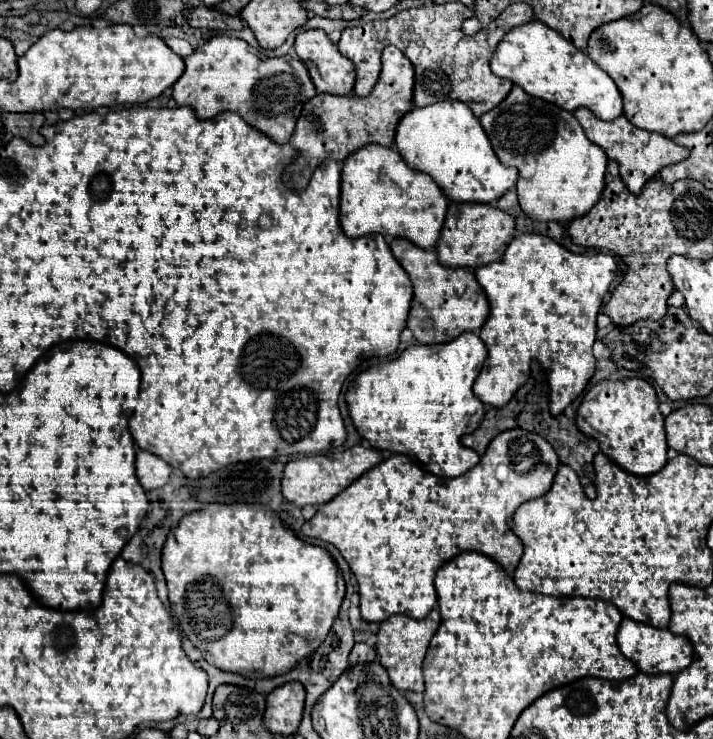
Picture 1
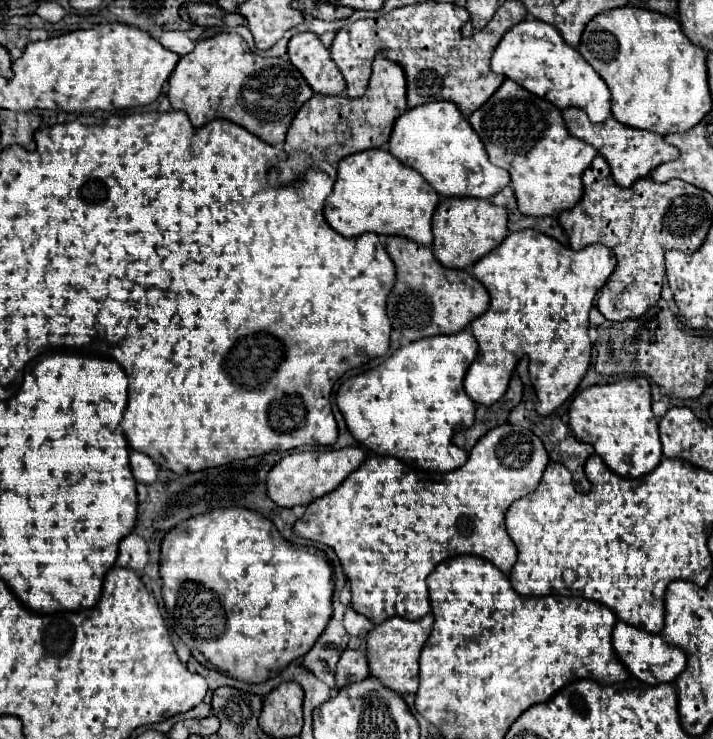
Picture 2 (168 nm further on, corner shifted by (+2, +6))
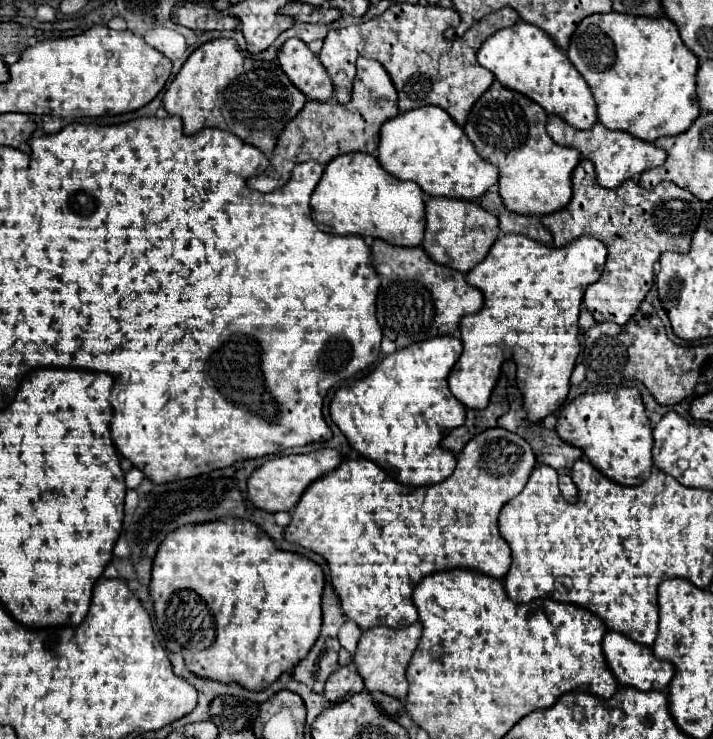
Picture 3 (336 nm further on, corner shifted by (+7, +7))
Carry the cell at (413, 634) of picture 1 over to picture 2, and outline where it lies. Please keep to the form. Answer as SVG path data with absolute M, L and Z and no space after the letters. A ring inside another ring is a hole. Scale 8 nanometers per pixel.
M429 612L421 620L407 620L401 616L393 616L385 620L383 624L377 624L367 634L367 660L369 660L369 672L377 676L387 688L399 692L399 694L415 694L419 686L419 654L425 646L431 626L435 618Z

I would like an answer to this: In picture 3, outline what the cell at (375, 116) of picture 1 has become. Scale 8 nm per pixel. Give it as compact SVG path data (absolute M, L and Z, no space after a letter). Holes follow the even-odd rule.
M360 57L356 65L358 73L354 79L354 91L350 103L340 105L340 103L308 101L304 109L286 125L286 129L278 137L270 163L282 177L288 177L296 163L304 163L308 159L316 159L316 163L326 165L334 157L344 153L356 153L356 151L368 155L376 153L382 123L400 113L398 95L392 85L392 79L378 61Z

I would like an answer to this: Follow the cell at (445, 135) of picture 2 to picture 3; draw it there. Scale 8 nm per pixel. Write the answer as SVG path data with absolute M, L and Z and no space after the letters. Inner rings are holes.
M434 105L404 111L382 125L378 163L402 181L414 181L426 195L474 201L498 183L498 167L486 163L470 145L462 127L450 115Z

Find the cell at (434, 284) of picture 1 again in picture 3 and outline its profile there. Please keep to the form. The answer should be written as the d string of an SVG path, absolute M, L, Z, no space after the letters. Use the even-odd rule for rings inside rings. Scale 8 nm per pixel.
M374 239L372 259L382 279L376 303L378 323L384 337L394 341L398 349L438 335L452 335L460 319L476 313L484 303L482 293L468 285L460 271L434 263L422 247L396 247Z

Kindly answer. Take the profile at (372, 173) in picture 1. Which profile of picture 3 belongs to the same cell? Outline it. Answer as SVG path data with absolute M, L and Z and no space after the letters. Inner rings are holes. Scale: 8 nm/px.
M348 153L348 155L340 155L336 159L332 159L324 167L324 175L312 193L310 207L314 211L314 221L318 223L318 227L328 233L374 237L374 239L384 239L398 247L418 247L424 239L426 223L424 223L422 189L412 181L400 181L394 175L390 175L388 171L384 171L374 155Z

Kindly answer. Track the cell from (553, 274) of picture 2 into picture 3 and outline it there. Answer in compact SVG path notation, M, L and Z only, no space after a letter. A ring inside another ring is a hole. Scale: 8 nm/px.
M500 235L486 259L466 273L466 281L478 287L484 295L484 307L460 319L460 341L464 351L448 375L448 387L452 395L470 409L482 409L488 405L494 383L500 375L500 365L504 359L514 359L516 363L516 383L524 397L524 409L532 423L542 421L546 415L554 413L568 397L570 375L580 353L578 345L578 313L584 297L584 289L596 283L602 275L606 263L606 247L594 237L578 237L568 245L556 249L540 245L524 235Z

